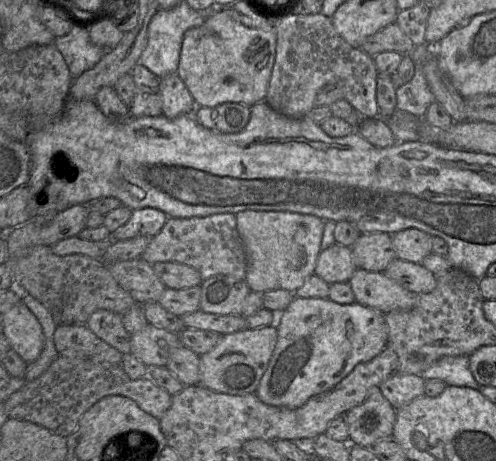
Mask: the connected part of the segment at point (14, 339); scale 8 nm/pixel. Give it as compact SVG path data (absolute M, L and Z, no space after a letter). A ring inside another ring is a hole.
M21 301L1 314L1 322L11 348L27 364L34 362L43 350L45 336L32 311Z

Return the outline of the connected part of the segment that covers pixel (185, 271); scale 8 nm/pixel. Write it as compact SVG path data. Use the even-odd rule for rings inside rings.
M157 262L151 265L166 288L185 289L201 285L204 281L195 268L186 264Z

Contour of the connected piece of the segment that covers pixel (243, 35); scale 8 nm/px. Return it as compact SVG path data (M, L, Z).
M218 12L208 17L202 25L185 32L177 74L197 105L215 107L222 103L232 102L251 107L265 101L275 62L276 42L275 31L249 28L234 20L228 12Z

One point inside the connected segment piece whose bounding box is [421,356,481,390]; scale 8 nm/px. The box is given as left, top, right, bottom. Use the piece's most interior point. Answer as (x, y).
(453, 370)

